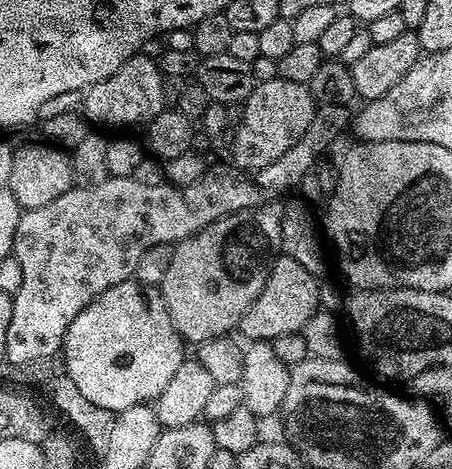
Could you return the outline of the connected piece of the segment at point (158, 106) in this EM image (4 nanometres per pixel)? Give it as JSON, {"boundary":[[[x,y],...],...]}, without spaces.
{"boundary":[[[140,52],[134,58],[130,58],[125,64],[121,64],[121,68],[117,68],[117,72],[113,72],[113,76],[109,76],[105,80],[101,80],[95,86],[82,95],[83,110],[81,114],[84,119],[92,127],[103,128],[99,126],[108,126],[109,129],[115,130],[111,132],[123,132],[126,126],[139,126],[153,121],[158,115],[163,113],[165,107],[163,105],[163,87],[165,79],[163,73],[159,71],[159,63],[154,57],[146,58],[146,53]]]}

